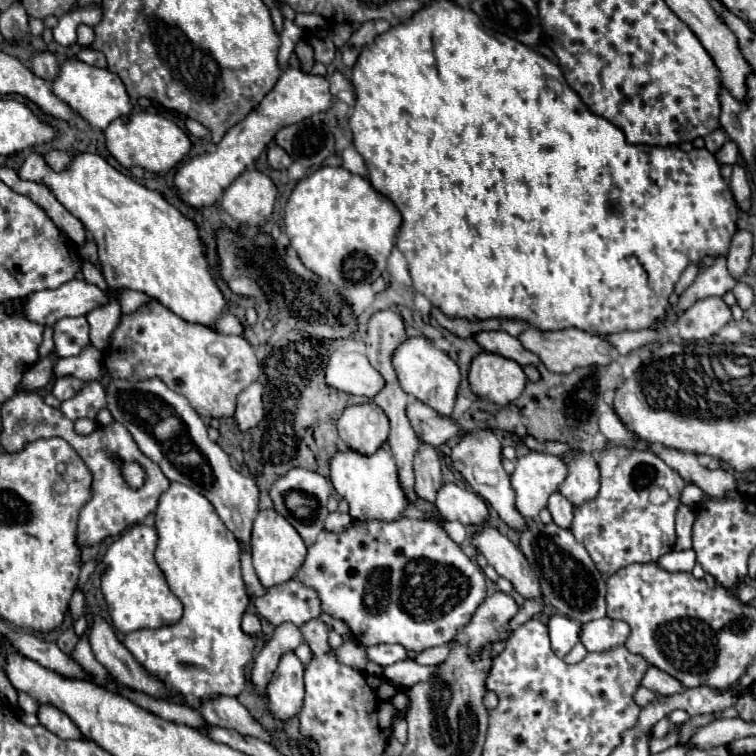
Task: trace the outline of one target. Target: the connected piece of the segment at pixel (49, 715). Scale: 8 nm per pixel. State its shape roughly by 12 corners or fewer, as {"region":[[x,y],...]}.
{"region":[[52,705],[38,709],[38,721],[60,739],[82,739],[72,719]]}

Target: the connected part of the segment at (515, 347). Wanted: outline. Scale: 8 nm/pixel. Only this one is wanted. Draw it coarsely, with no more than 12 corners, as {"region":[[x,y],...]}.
{"region":[[504,331],[474,337],[484,351],[498,353],[518,365],[540,359]]}

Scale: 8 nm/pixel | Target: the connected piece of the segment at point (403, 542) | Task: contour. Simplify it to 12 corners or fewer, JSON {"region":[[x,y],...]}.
{"region":[[432,519],[322,531],[298,579],[370,647],[450,641],[486,575]]}

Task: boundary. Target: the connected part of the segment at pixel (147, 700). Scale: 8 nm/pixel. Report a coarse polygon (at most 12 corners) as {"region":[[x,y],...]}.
{"region":[[126,685],[118,689],[142,709],[194,729],[210,725],[198,711],[154,699]]}

